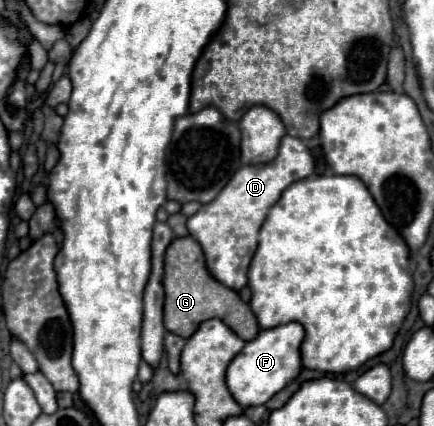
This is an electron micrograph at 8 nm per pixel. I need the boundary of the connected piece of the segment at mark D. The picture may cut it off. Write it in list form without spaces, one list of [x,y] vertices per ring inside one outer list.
[[[283,136],[279,154],[269,164],[257,166],[241,166],[229,184],[217,194],[217,198],[209,204],[203,204],[189,220],[189,234],[203,246],[207,252],[207,268],[209,272],[225,286],[233,290],[241,290],[247,286],[247,270],[251,266],[253,254],[257,250],[257,232],[265,222],[271,206],[281,198],[281,192],[313,174],[315,162],[309,148],[303,140],[293,136]]]

